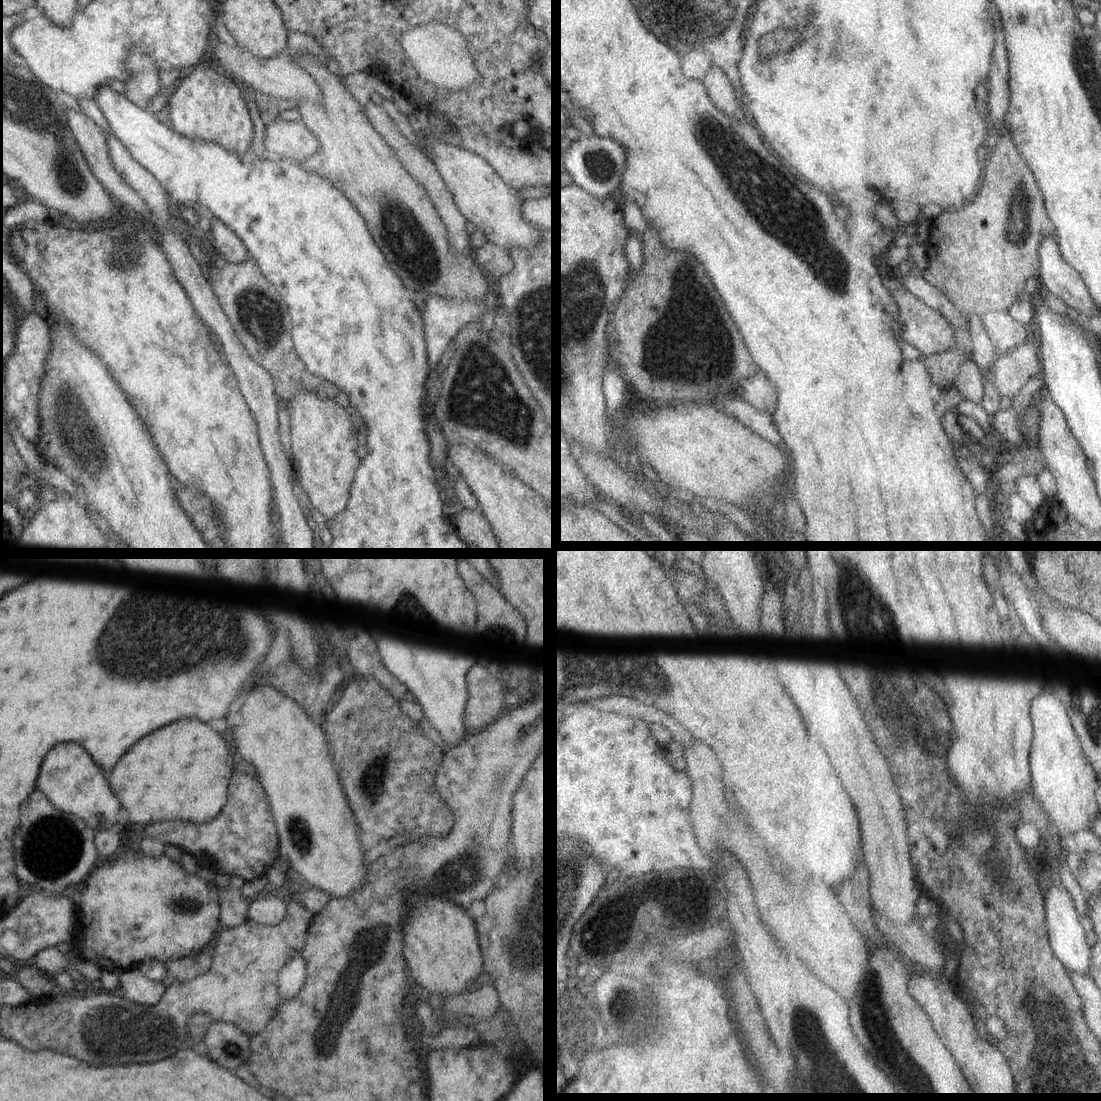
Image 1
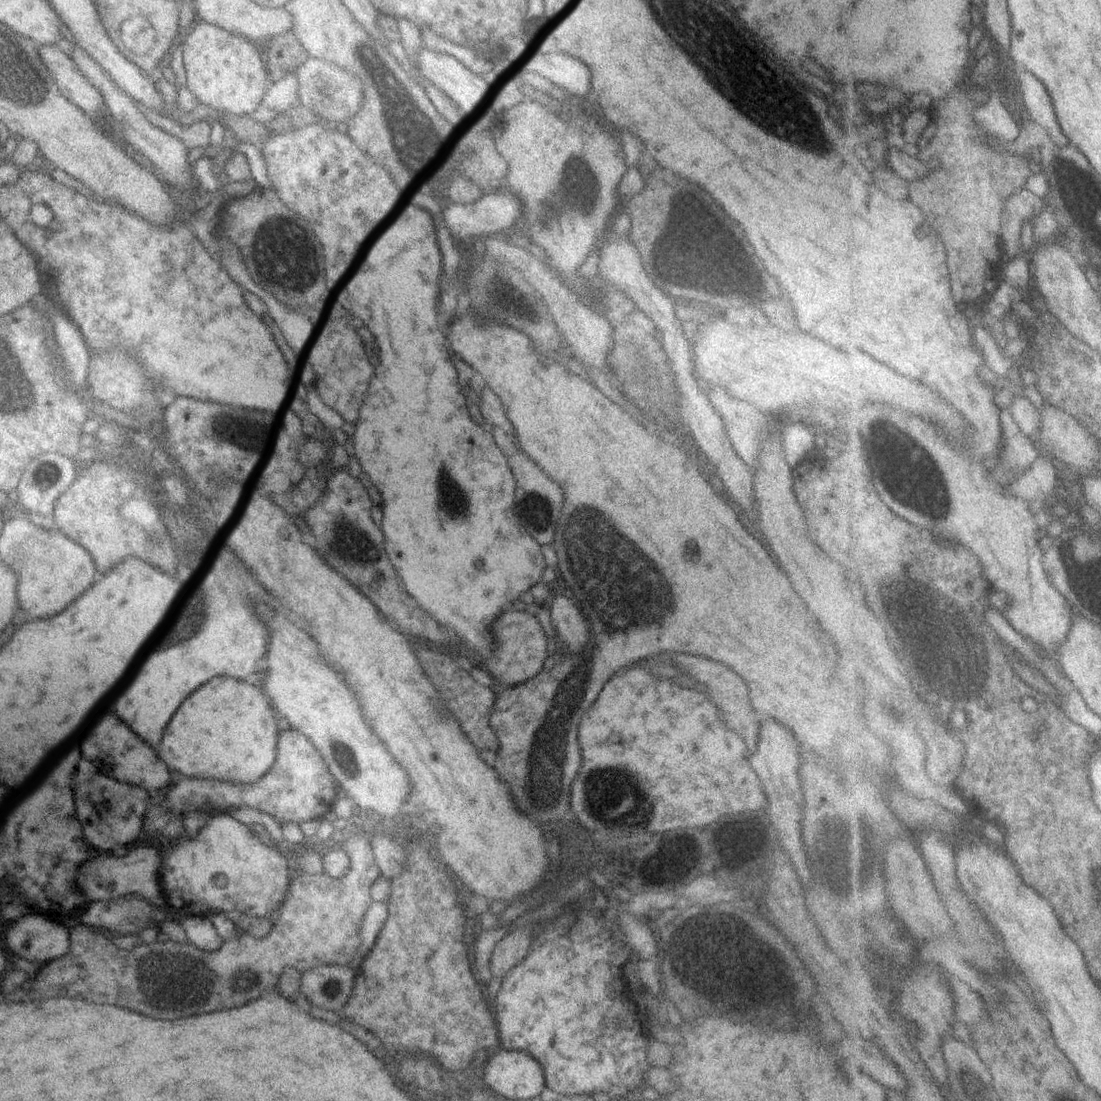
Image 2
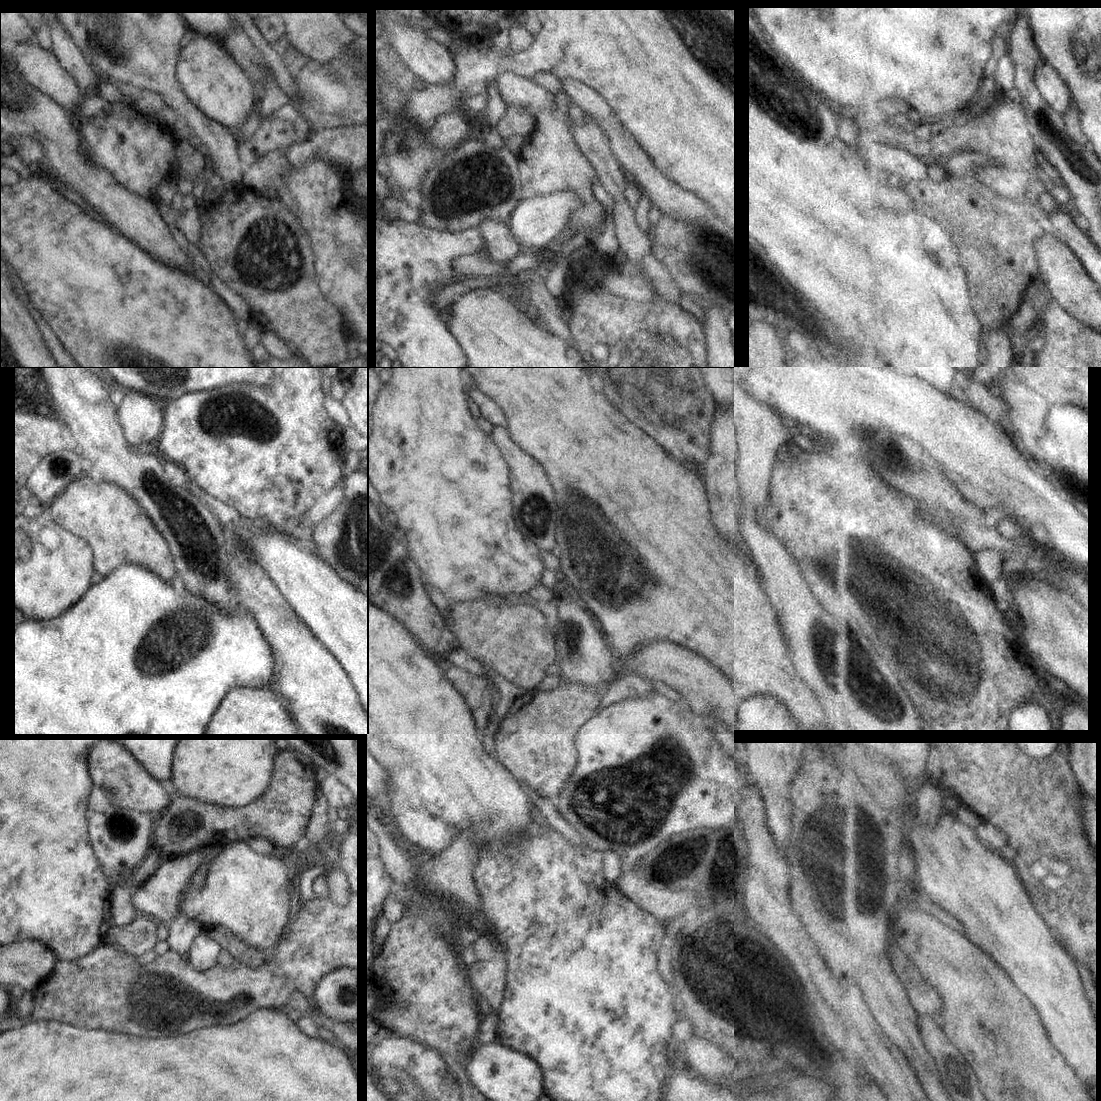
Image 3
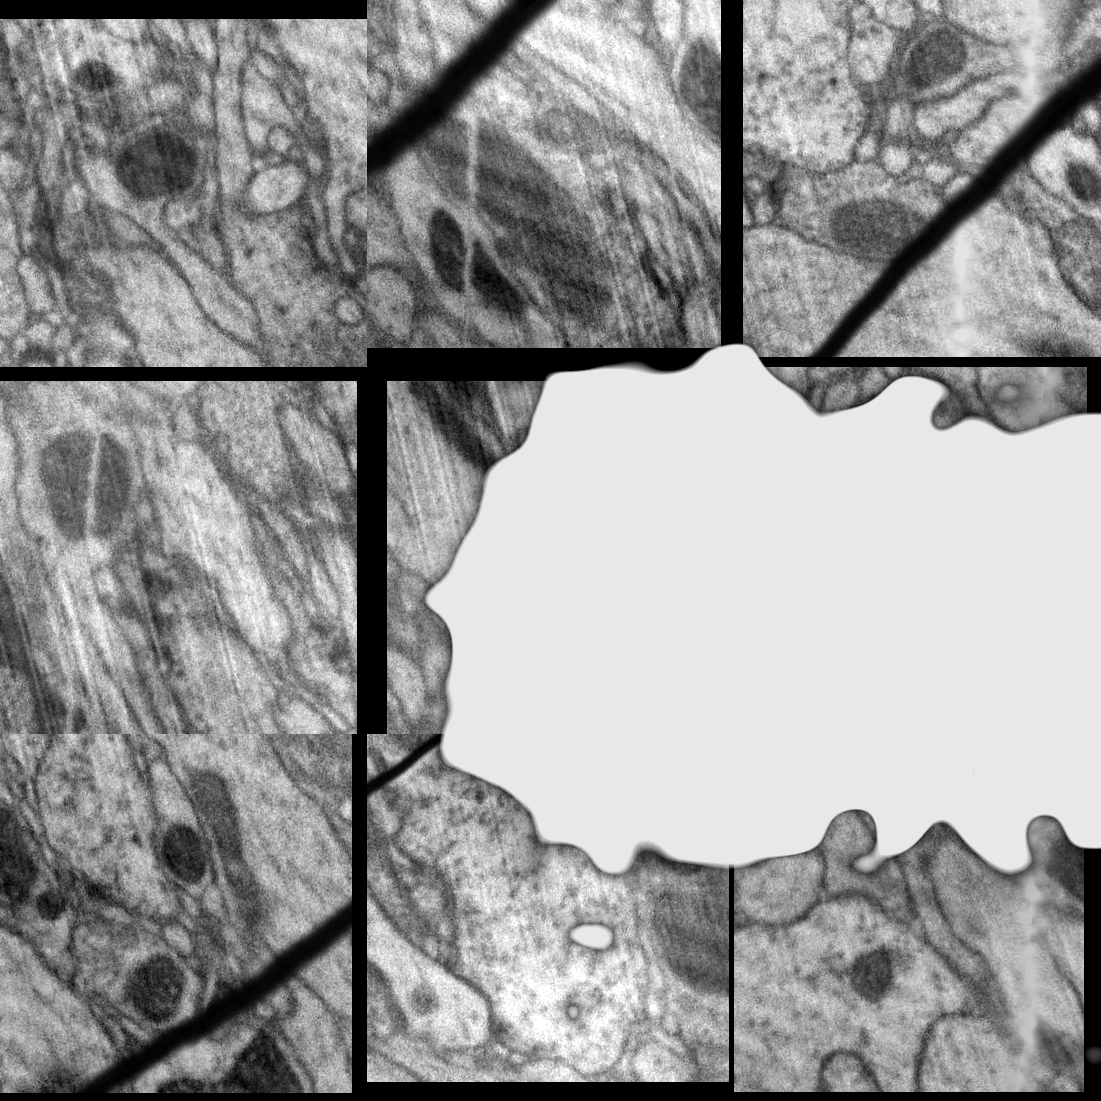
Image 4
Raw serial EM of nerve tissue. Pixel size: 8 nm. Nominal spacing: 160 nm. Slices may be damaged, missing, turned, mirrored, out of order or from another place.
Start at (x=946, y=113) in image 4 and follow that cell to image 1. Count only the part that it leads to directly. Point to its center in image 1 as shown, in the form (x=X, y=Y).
(x=43, y=921)

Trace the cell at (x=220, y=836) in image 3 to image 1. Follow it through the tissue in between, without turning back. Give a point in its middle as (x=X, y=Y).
(x=243, y=841)

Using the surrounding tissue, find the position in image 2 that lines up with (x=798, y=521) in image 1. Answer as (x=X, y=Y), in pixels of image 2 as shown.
(x=819, y=403)

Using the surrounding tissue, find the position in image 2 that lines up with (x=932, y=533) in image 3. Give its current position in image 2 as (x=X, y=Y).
(x=942, y=536)

